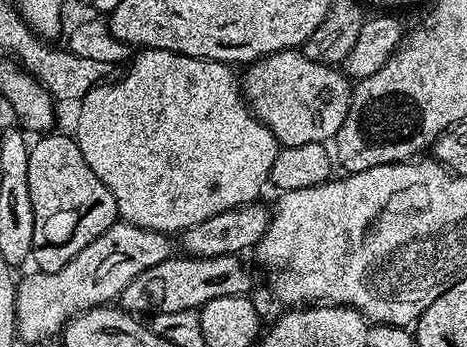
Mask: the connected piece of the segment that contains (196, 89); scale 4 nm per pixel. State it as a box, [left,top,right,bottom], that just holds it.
[87,49,281,233]

